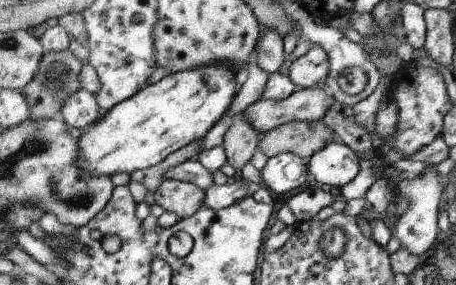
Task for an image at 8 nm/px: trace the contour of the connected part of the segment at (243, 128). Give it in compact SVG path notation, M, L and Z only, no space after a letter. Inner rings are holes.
M242 113L234 115L222 145L226 151L226 164L241 169L258 150L259 137Z

